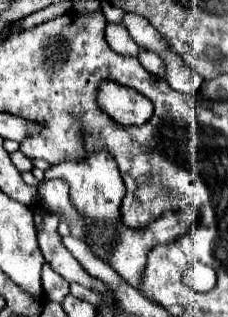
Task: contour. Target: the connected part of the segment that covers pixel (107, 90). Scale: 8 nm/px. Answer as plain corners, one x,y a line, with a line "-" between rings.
104,81
98,91
98,105
120,125
144,125
152,115
124,115
124,87

